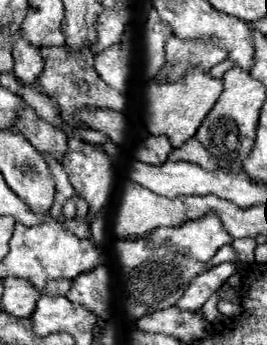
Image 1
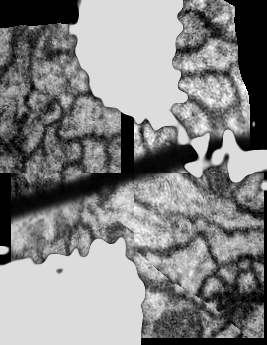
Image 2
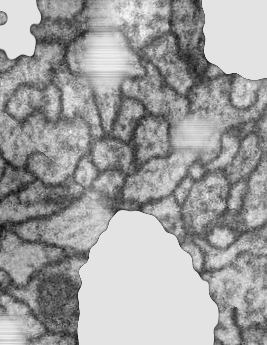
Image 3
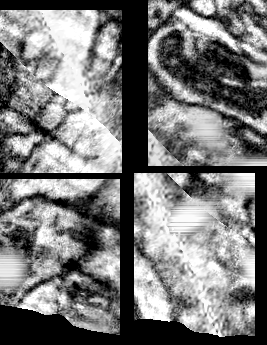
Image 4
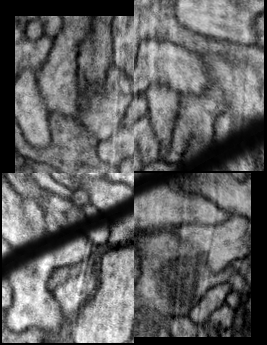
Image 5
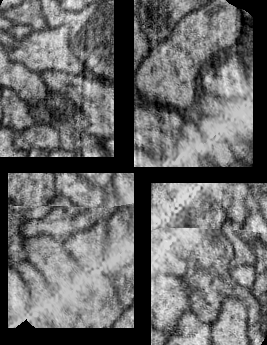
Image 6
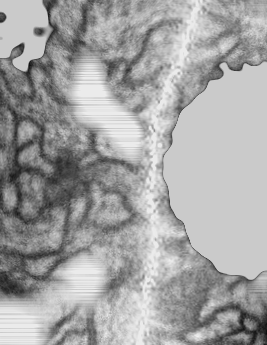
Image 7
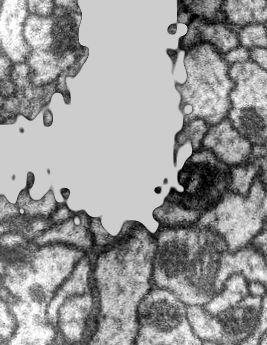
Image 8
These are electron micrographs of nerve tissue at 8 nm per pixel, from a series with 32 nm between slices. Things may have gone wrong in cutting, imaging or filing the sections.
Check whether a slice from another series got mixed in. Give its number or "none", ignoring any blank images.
4

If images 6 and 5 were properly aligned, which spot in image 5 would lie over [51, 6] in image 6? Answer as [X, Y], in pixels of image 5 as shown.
[236, 283]

